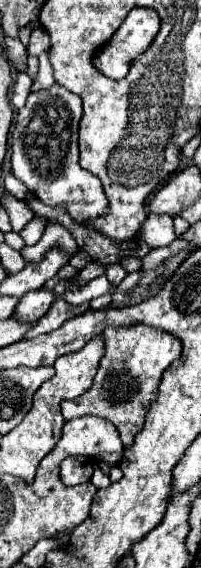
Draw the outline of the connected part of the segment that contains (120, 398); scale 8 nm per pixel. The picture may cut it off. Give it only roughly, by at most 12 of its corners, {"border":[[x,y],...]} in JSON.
{"border":[[106,327],[90,391],[62,403],[64,419],[98,415],[124,447],[142,431],[174,335]]}

